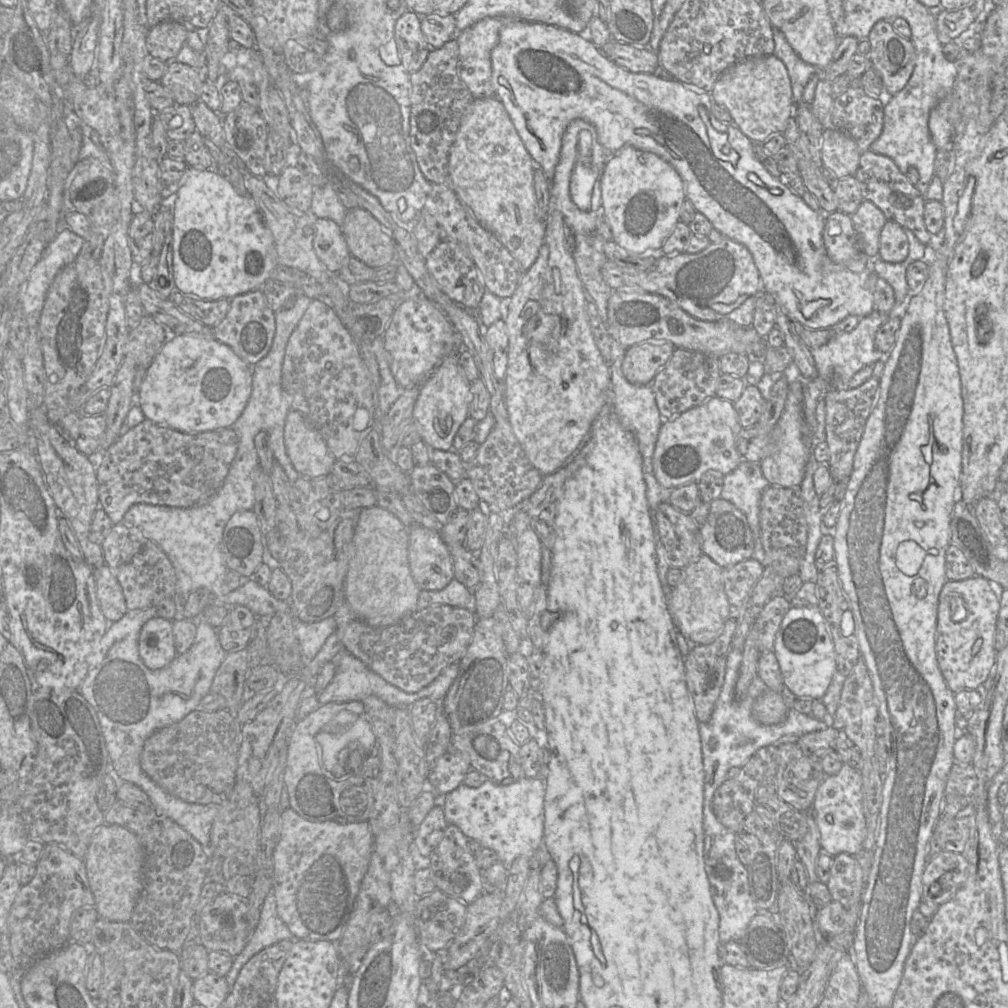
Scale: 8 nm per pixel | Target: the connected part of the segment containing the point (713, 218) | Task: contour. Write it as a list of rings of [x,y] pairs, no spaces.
[[[511,19],[499,33],[499,41],[492,49],[491,54],[492,76],[491,83],[495,96],[502,102],[508,112],[525,148],[535,161],[537,168],[542,169],[546,178],[551,182],[555,167],[558,163],[562,136],[574,119],[582,119],[591,124],[597,134],[597,141],[607,154],[613,155],[623,147],[632,146],[642,151],[652,152],[667,161],[681,177],[686,198],[693,204],[696,211],[705,215],[712,223],[714,229],[725,237],[745,245],[751,252],[754,263],[759,271],[762,290],[769,294],[773,300],[781,306],[792,322],[800,322],[810,329],[834,328],[849,315],[859,318],[869,315],[875,309],[875,286],[878,275],[871,267],[862,272],[853,272],[845,268],[843,264],[831,261],[823,241],[825,226],[825,214],[822,211],[814,211],[799,195],[794,194],[779,178],[772,176],[757,158],[754,151],[754,142],[751,141],[734,123],[719,121],[712,112],[712,97],[710,93],[697,94],[686,89],[683,84],[672,77],[659,77],[650,73],[634,73],[616,65],[608,59],[602,51],[588,38],[586,33],[574,33],[554,25],[528,22],[520,19]]]

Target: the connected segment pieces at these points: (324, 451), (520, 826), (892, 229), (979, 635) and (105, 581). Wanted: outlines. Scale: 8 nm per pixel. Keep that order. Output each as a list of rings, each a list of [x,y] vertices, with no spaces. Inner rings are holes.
[[[293,409],[286,416],[284,445],[293,467],[302,477],[323,478],[330,474],[336,461],[321,434]]]
[[[521,777],[508,785],[500,785],[491,780],[485,780],[477,788],[462,783],[455,790],[443,796],[441,804],[448,824],[457,826],[468,840],[475,840],[483,848],[494,850],[498,856],[498,861],[509,868],[515,859],[520,856],[532,857],[543,845],[545,794],[545,783],[539,778]]]
[[[887,220],[880,236],[878,258],[889,263],[900,263],[909,254],[909,240],[905,229],[893,220]]]
[[[974,575],[965,580],[947,580],[940,596],[936,630],[936,656],[939,669],[950,690],[955,694],[962,690],[981,690],[991,670],[995,668],[997,651],[995,649],[995,636],[1000,611],[1000,599],[989,580],[982,576]],[[954,597],[961,597],[967,610],[967,615],[962,621],[952,618],[950,602]]]
[[[107,564],[93,570],[100,610],[109,622],[120,620],[128,611],[122,587]]]

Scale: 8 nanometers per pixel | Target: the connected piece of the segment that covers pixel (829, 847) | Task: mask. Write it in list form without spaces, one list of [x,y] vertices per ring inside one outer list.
[[[844,763],[838,773],[826,775],[815,793],[812,811],[820,832],[822,851],[831,856],[847,853],[855,856],[866,837],[863,812],[862,777],[860,772]]]

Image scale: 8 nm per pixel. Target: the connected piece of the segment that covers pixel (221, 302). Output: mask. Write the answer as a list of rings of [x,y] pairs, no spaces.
[[[174,289],[170,300],[183,313],[207,327],[214,327],[226,316],[228,299],[203,300],[194,294],[186,294]]]

